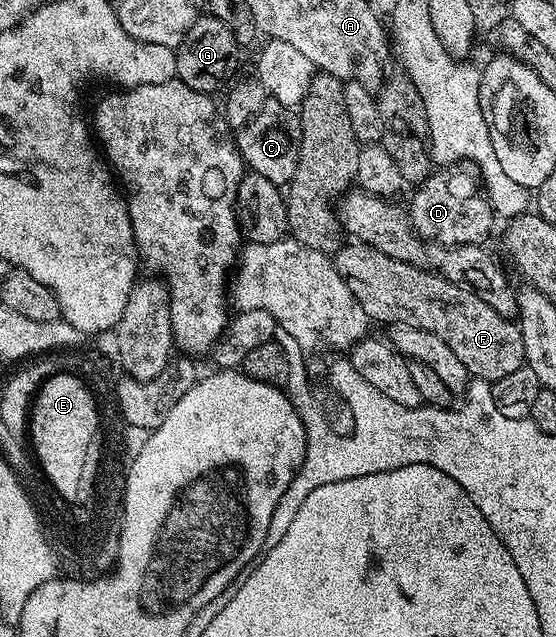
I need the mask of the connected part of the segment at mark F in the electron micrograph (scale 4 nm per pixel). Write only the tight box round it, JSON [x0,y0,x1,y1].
[334,242,525,381]

